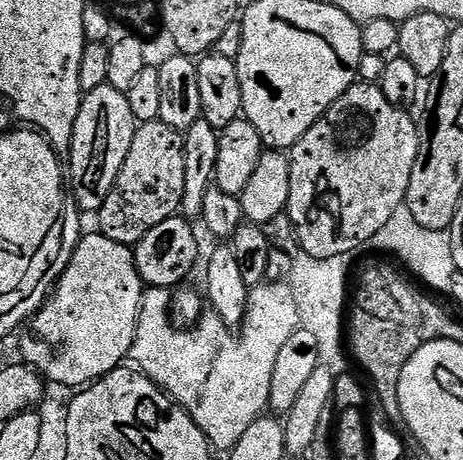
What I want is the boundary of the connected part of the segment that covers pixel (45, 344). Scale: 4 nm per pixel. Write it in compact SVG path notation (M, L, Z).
M92 230L88 236L86 233L75 247L73 258L54 285L49 299L30 321L26 329L27 337L23 340L22 359L34 368L44 381L64 383L74 390L94 384L130 357L144 291L145 285L135 265L134 251L126 244L113 242L113 238L104 236L98 230Z

